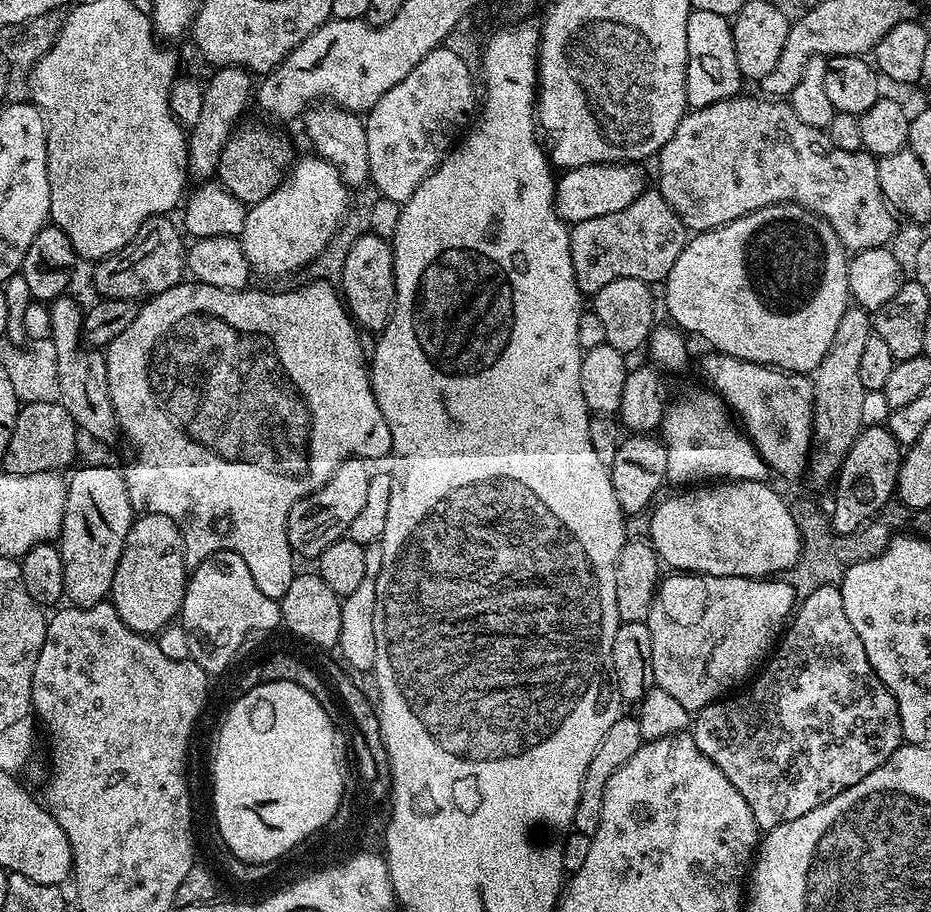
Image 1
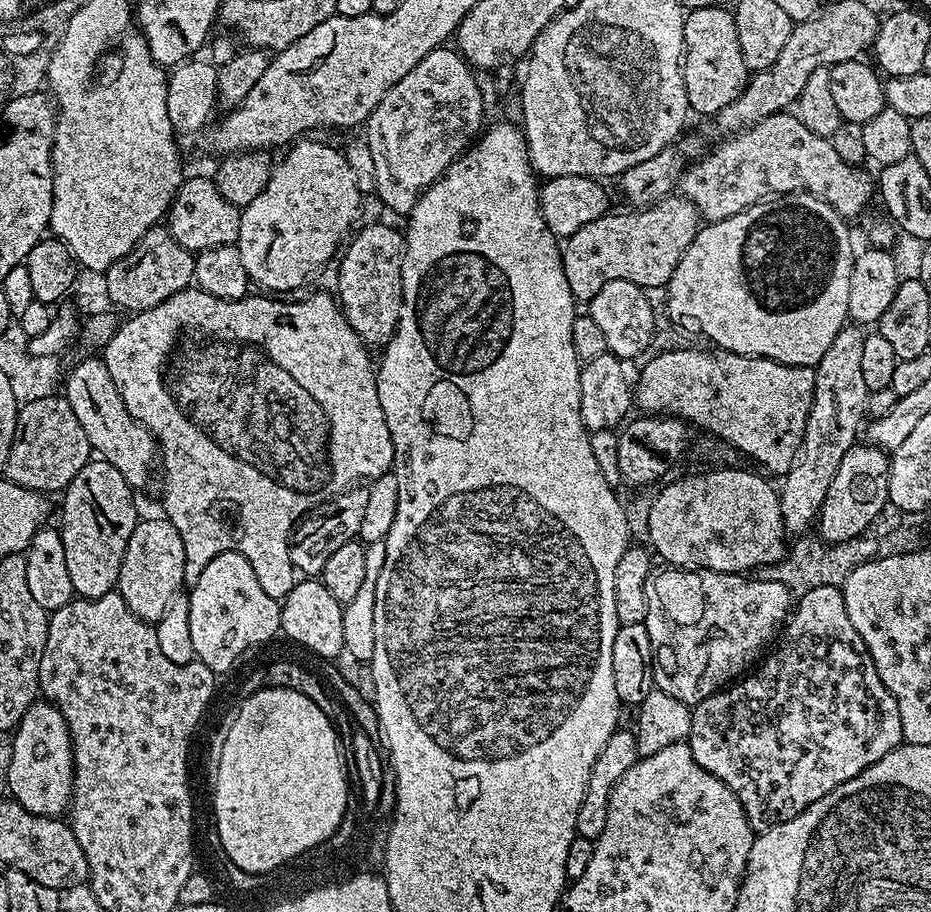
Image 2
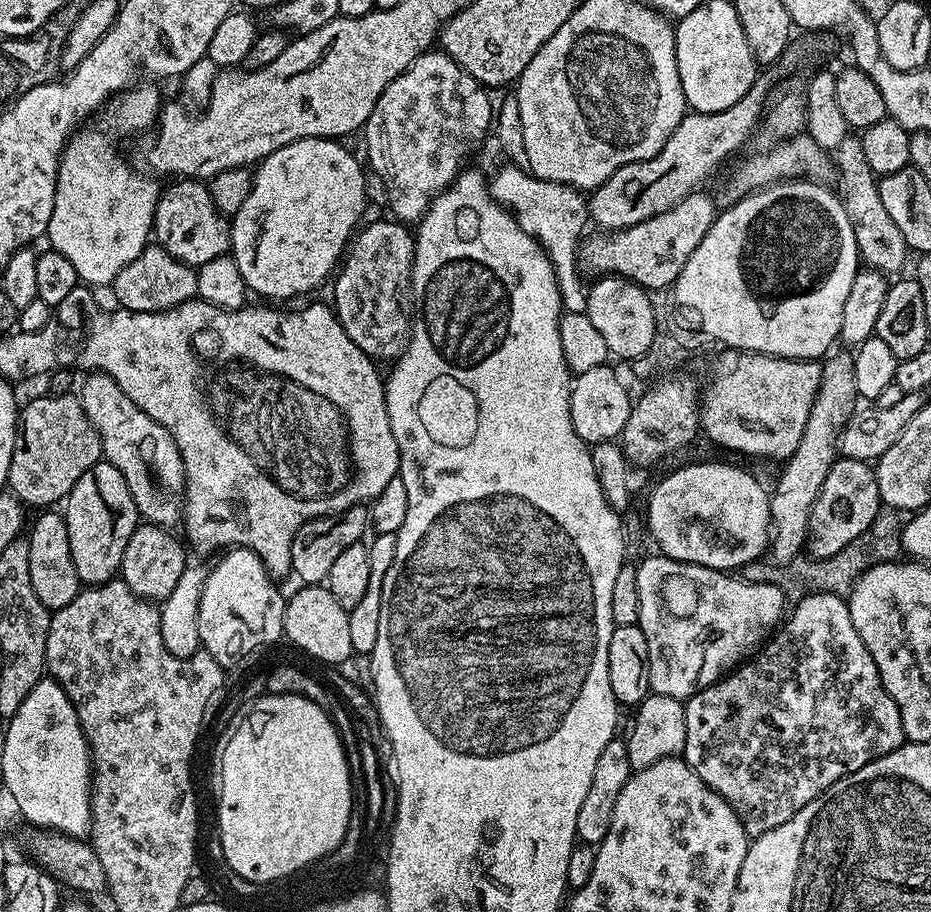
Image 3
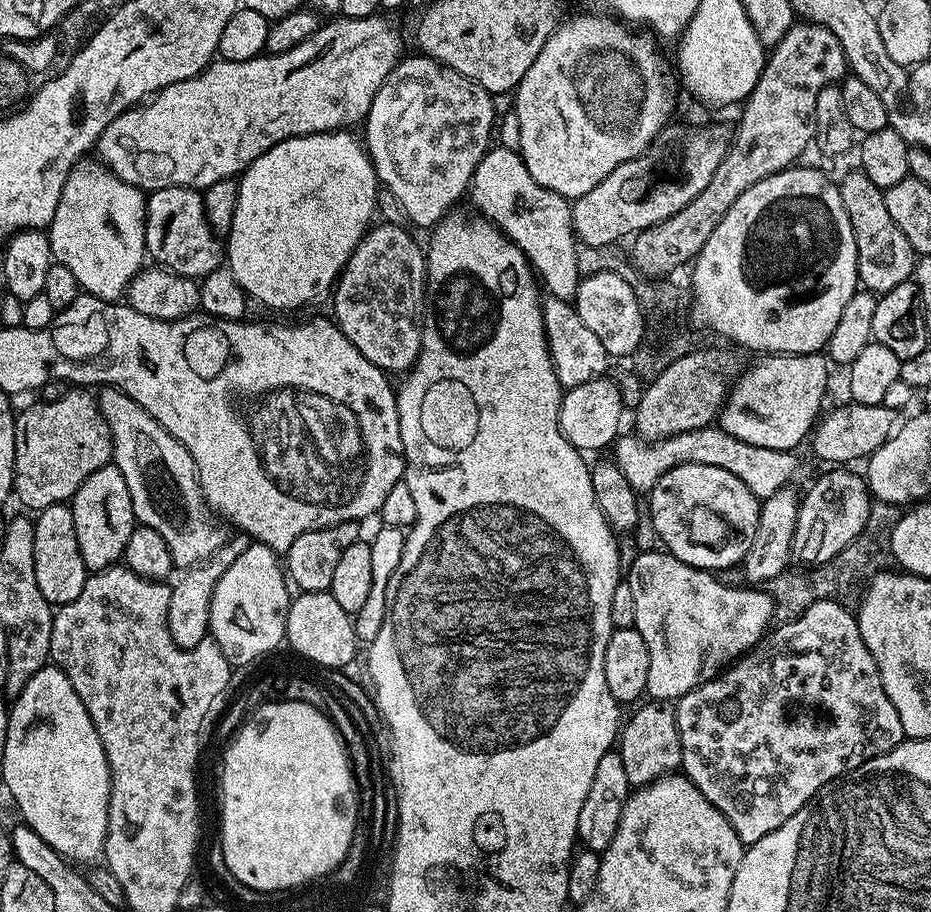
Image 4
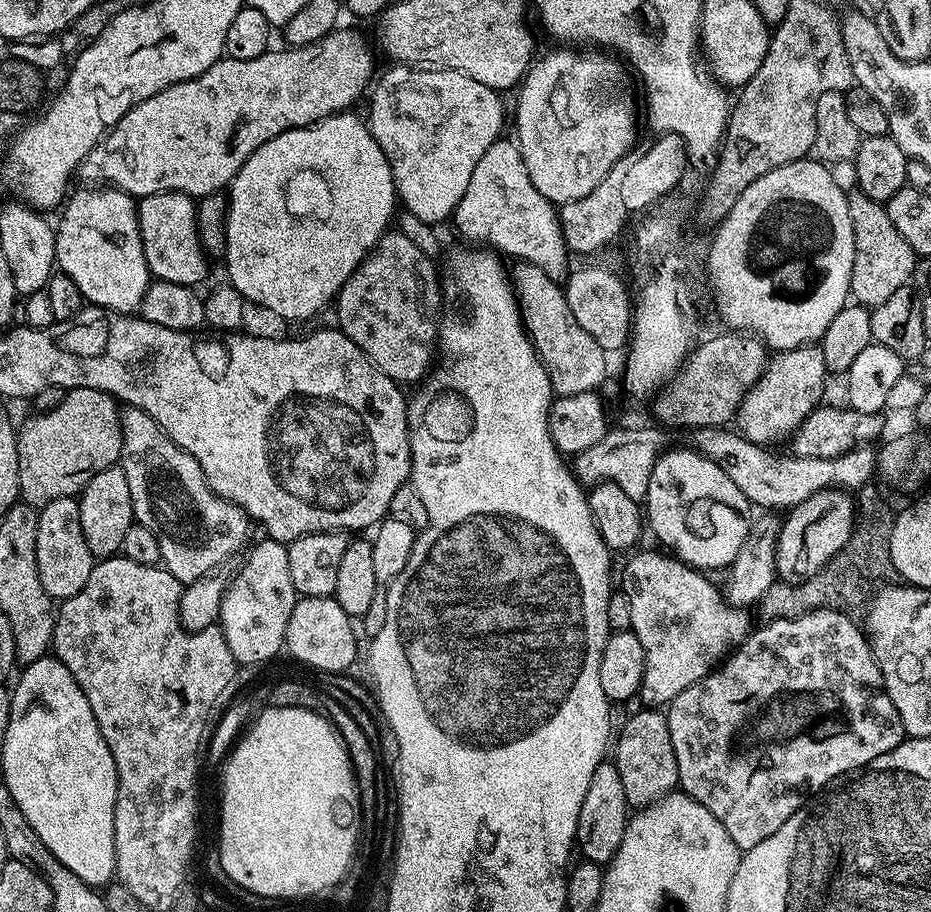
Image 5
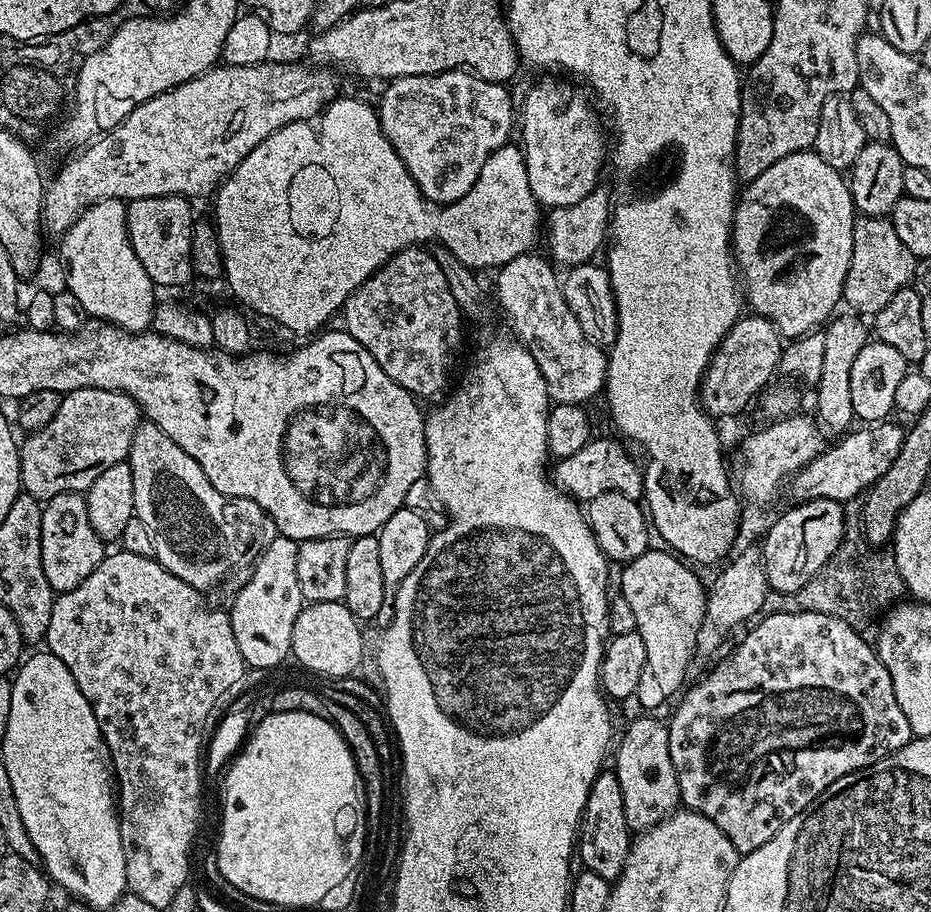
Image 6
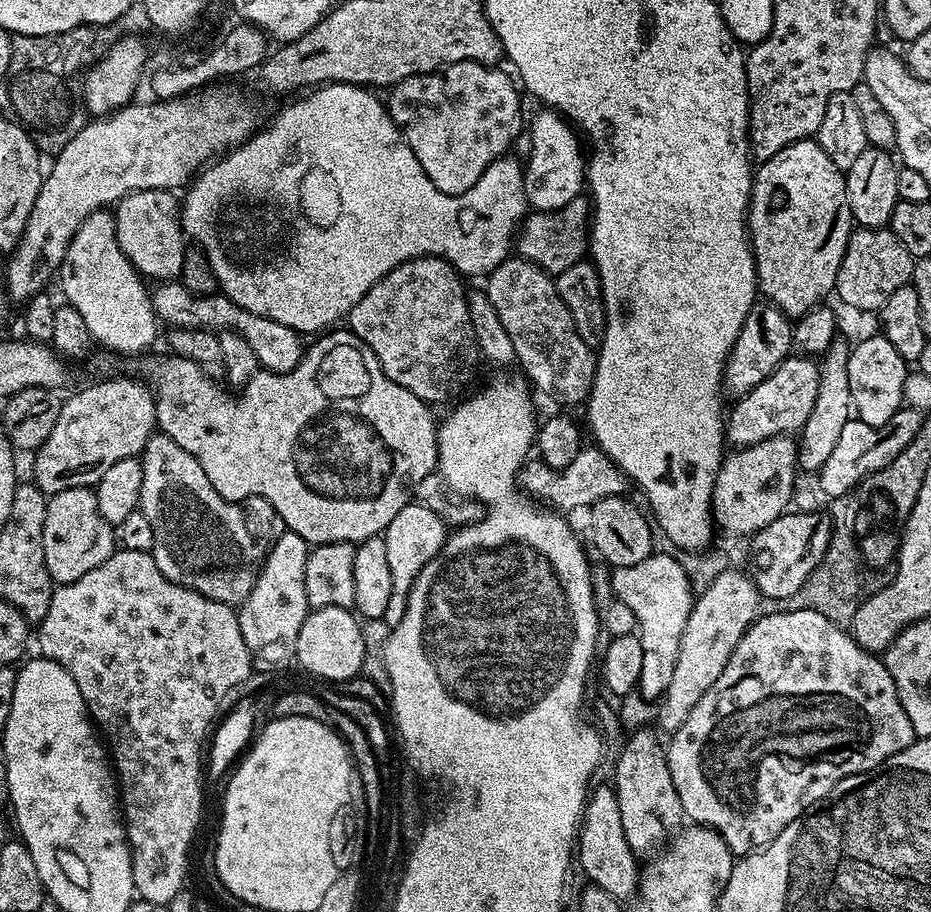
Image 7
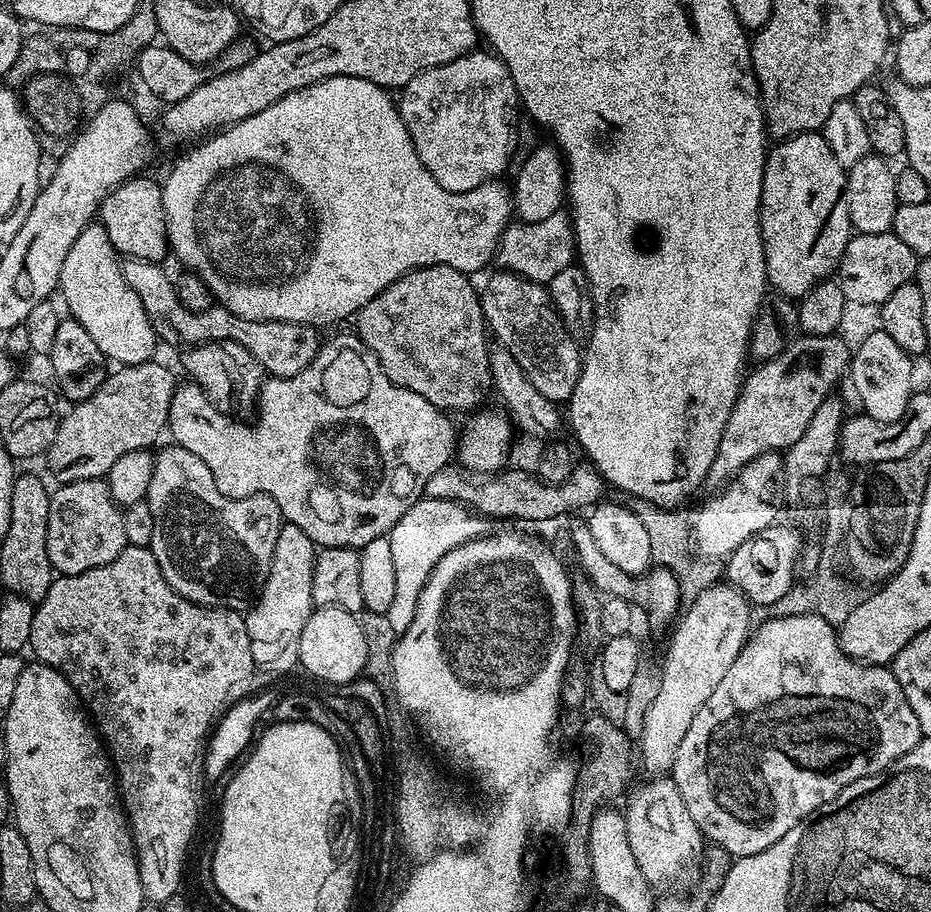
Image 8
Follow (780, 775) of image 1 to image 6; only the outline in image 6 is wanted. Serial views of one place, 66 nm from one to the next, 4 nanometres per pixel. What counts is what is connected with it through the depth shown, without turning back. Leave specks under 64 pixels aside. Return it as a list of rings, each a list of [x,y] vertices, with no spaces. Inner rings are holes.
[[[769,612],[763,618],[765,620],[757,619],[751,625],[753,628],[741,638],[740,645],[725,660],[718,661],[712,672],[706,673],[692,689],[689,687],[679,697],[680,705],[672,720],[667,721],[670,758],[674,762],[683,807],[710,818],[710,822],[714,822],[714,826],[718,826],[718,830],[730,838],[740,854],[758,850],[758,846],[766,846],[766,842],[778,834],[778,830],[790,817],[803,810],[809,800],[815,800],[817,796],[829,791],[838,778],[869,768],[874,762],[898,751],[913,739],[910,722],[906,722],[906,714],[902,714],[902,706],[898,706],[898,698],[894,698],[894,686],[886,666],[882,666],[875,647],[869,641],[867,644],[857,629],[830,614],[817,612]]]

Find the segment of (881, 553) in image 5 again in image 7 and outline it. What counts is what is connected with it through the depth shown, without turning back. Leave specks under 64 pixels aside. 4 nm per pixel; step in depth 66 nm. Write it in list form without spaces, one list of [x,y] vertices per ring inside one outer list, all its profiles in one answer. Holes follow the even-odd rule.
[[[851,495],[839,497],[840,504],[834,511],[832,537],[828,549],[818,566],[802,582],[802,586],[790,598],[761,599],[760,616],[769,616],[775,612],[793,612],[794,610],[814,610],[830,622],[841,626],[851,625],[854,614],[871,596],[884,588],[886,576],[883,571],[871,568],[860,553],[860,545],[856,543],[856,501]]]

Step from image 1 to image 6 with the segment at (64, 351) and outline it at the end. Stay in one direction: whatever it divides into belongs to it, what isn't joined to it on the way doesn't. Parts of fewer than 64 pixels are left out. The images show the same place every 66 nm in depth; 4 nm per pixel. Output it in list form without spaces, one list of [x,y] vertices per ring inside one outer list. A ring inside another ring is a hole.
[[[142,422],[138,426],[126,462],[130,466],[130,474],[134,474],[134,516],[146,522],[154,538],[154,559],[170,570],[174,578],[182,578],[182,582],[190,582],[190,586],[201,590],[215,589],[230,569],[237,565],[237,561],[245,556],[256,558],[277,535],[272,519],[256,502],[224,496],[222,492],[214,490],[199,460],[190,458],[190,454],[186,454],[186,450],[182,450],[174,438],[167,436],[154,423]]]

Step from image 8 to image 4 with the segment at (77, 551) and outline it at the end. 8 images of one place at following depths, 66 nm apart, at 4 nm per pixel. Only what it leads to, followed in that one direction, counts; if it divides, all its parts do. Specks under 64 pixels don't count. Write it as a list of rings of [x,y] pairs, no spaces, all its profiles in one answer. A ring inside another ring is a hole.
[[[62,503],[39,509],[34,516],[34,578],[38,581],[38,590],[42,590],[42,598],[46,598],[46,602],[53,606],[74,602],[74,598],[82,594],[82,586],[86,586],[89,575],[88,567],[82,562],[82,550],[78,550],[71,507]]]

